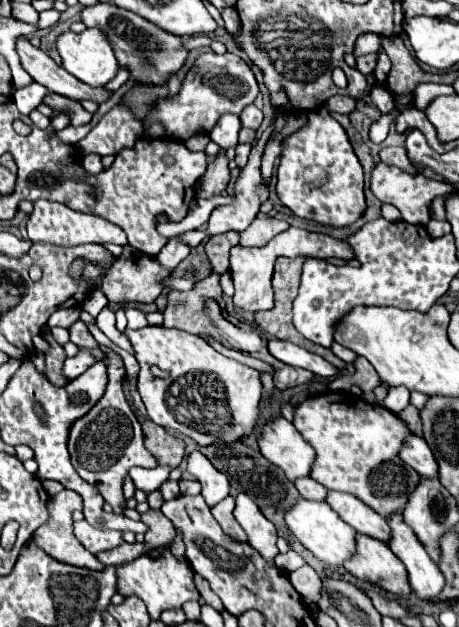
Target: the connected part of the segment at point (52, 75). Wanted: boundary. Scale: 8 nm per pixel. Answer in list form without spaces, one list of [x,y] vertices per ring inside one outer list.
[[[27,36],[17,38],[17,54],[21,58],[21,66],[31,74],[31,78],[55,94],[67,96],[77,102],[93,100],[97,104],[107,102],[113,94],[105,88],[93,90],[91,86],[81,84],[81,80],[73,78],[73,74],[69,74],[65,68],[57,66],[41,48],[33,46]]]

